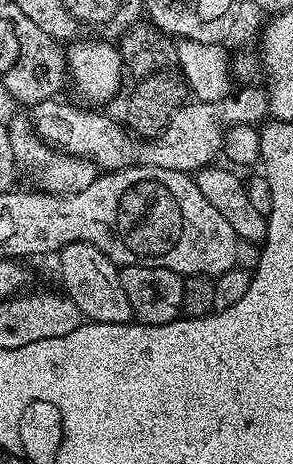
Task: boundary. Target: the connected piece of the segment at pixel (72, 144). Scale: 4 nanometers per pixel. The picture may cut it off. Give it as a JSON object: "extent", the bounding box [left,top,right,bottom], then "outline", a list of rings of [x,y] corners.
{"extent":[29,83,269,173],"outline":[[[255,83],[244,84],[247,85],[244,89],[236,88],[230,96],[217,102],[185,103],[174,113],[173,119],[157,138],[144,141],[135,138],[125,127],[124,130],[117,122],[101,114],[103,112],[61,103],[62,100],[58,98],[43,100],[32,106],[29,116],[35,132],[44,142],[62,152],[93,161],[96,168],[104,172],[115,172],[131,165],[147,165],[195,173],[210,166],[216,160],[214,158],[220,156],[223,134],[235,127],[231,125],[258,126],[268,116],[269,98],[266,88],[259,86],[258,89],[251,84]]]}

